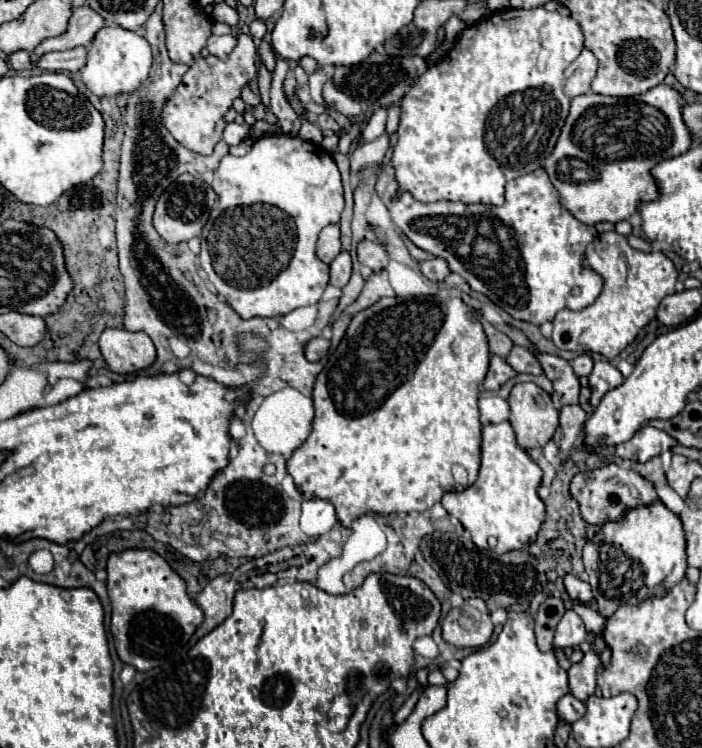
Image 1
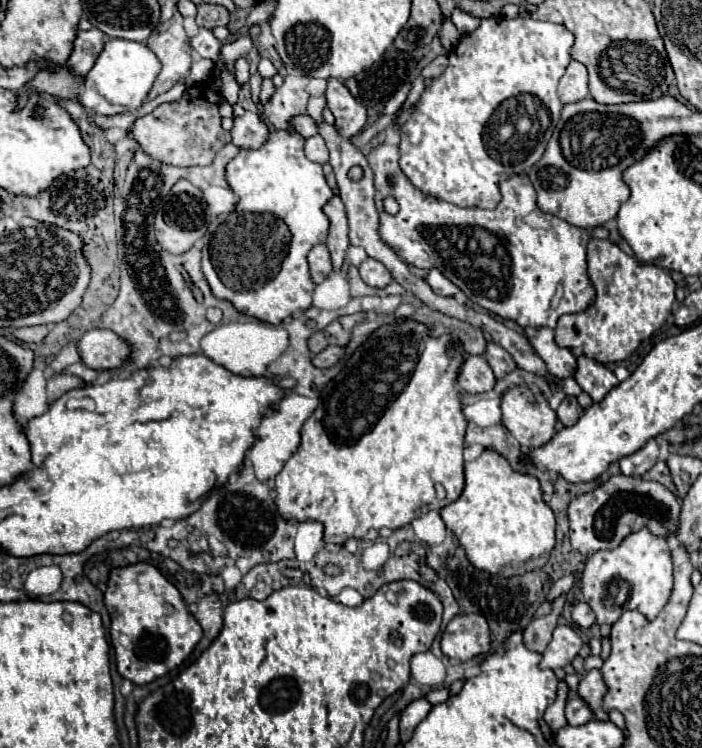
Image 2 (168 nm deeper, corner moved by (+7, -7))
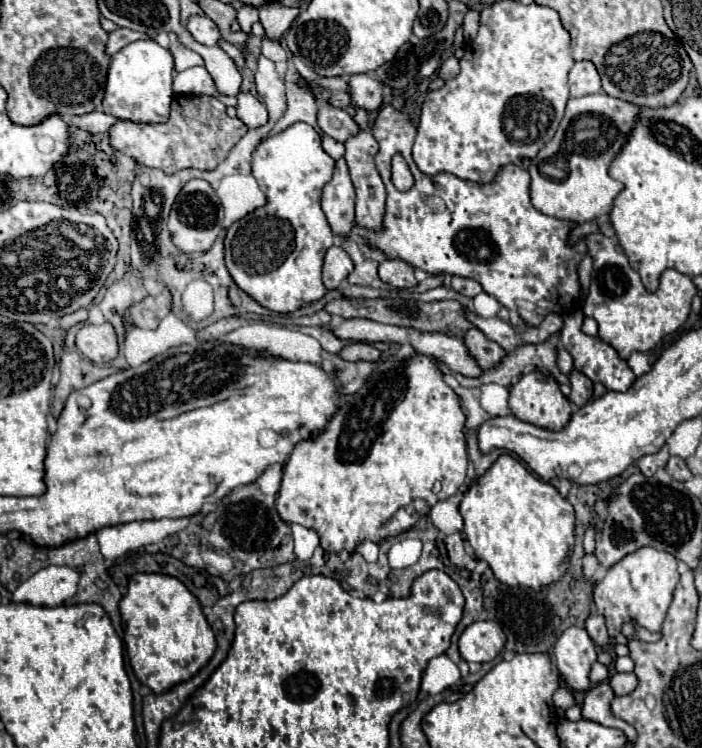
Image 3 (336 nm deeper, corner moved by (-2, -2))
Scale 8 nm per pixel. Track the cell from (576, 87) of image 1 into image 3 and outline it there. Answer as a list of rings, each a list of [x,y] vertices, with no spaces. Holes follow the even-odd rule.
[[[577,61],[569,71],[571,97],[583,97],[591,93],[601,93],[601,81],[595,65],[591,61]]]

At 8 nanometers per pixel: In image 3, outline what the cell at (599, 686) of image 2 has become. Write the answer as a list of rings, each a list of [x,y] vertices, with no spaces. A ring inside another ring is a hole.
[[[615,673],[609,677],[609,685],[615,695],[627,695],[635,689],[637,677],[633,673]]]

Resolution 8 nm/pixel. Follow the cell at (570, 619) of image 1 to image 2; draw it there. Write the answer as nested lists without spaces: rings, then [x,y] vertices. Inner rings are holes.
[[[556,626],[552,640],[546,648],[546,652],[542,654],[542,662],[540,668],[542,670],[558,670],[564,668],[568,664],[572,664],[572,660],[578,656],[580,648],[582,648],[582,638],[578,636],[578,632],[570,626]]]

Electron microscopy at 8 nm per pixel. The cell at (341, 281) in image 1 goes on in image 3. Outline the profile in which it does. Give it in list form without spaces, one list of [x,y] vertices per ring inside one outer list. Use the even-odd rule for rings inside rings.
[[[345,159],[335,163],[333,179],[323,187],[321,203],[333,233],[339,237],[349,237],[355,225],[355,189]]]

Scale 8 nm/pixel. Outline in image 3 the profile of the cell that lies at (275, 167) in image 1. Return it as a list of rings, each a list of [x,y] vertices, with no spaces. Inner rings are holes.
[[[305,123],[287,127],[285,131],[261,141],[253,151],[251,173],[257,179],[259,189],[265,193],[267,203],[227,229],[225,265],[235,285],[269,311],[293,313],[299,307],[327,295],[327,287],[321,281],[321,265],[323,253],[333,245],[335,237],[321,209],[321,189],[331,179],[333,167],[335,161],[321,147],[321,135]]]

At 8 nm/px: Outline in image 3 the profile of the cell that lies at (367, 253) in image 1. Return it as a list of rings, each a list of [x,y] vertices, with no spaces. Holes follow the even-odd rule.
[[[387,259],[387,261],[379,263],[379,279],[383,283],[387,283],[391,287],[399,287],[399,289],[409,289],[409,287],[417,285],[411,265],[407,265],[401,259]]]

